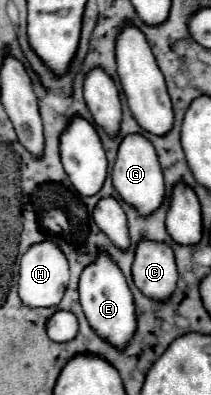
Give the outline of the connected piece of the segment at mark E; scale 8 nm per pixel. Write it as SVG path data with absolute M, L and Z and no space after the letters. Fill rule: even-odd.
M102 250L102 254L98 254L98 258L90 266L86 266L86 270L80 276L78 290L80 290L82 310L84 310L90 326L110 344L124 348L124 344L128 344L128 340L132 338L132 334L136 330L134 302L132 302L132 292L126 284L122 270L118 270L118 266L114 266L114 262L110 262L110 254L106 254L106 250Z

